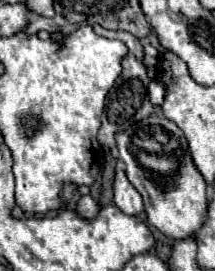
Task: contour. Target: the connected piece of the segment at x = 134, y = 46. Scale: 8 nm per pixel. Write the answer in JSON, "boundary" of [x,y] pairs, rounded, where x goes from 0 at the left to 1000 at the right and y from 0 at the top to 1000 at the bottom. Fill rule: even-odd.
{"boundary":[[[442,92],[433,107],[442,107],[451,129],[479,129],[479,137],[507,137],[507,144],[553,144],[553,151],[572,151],[572,159],[591,166],[591,181],[600,181],[609,203],[637,203],[647,225],[665,218],[665,166],[656,166],[656,151],[628,144],[609,122],[591,122],[591,114],[507,114],[507,107],[479,107],[470,92]]]}

